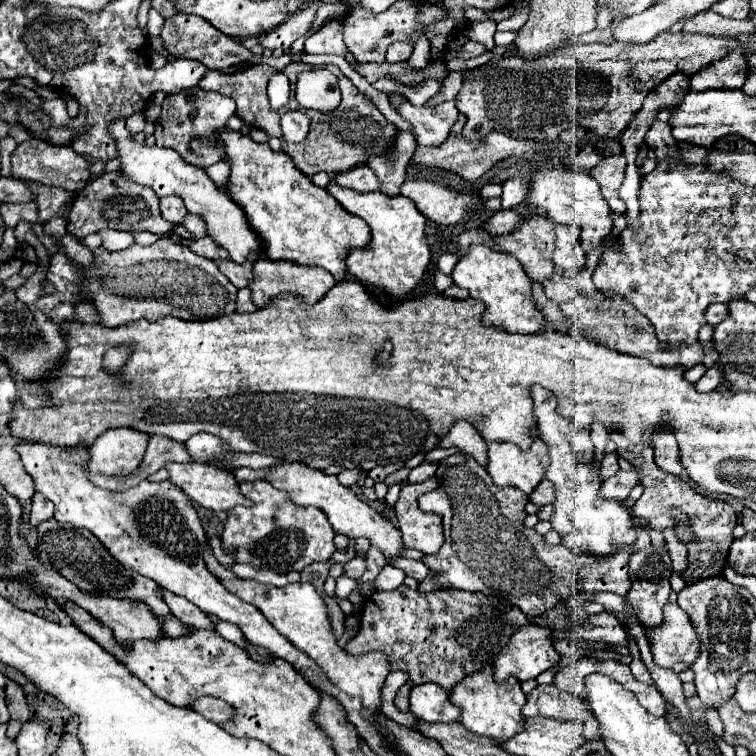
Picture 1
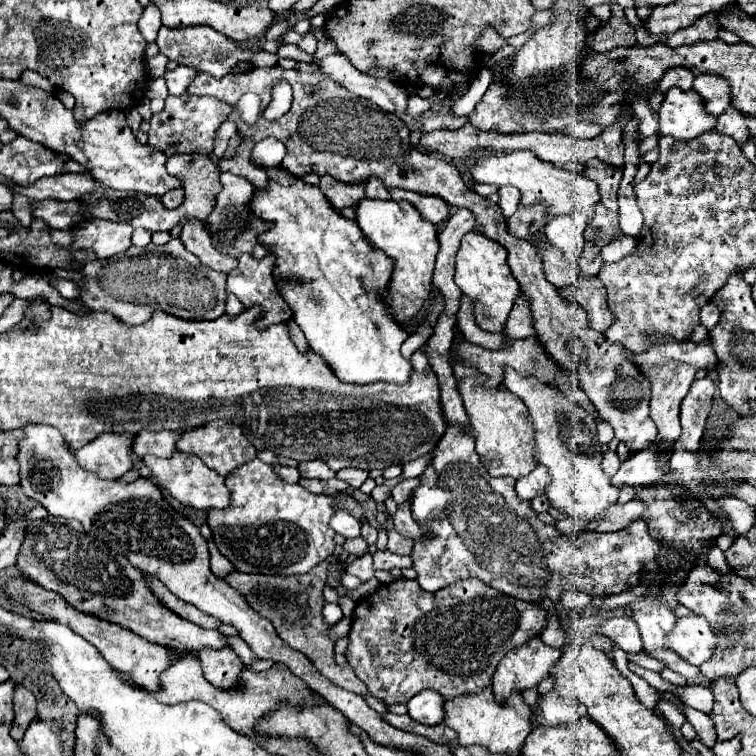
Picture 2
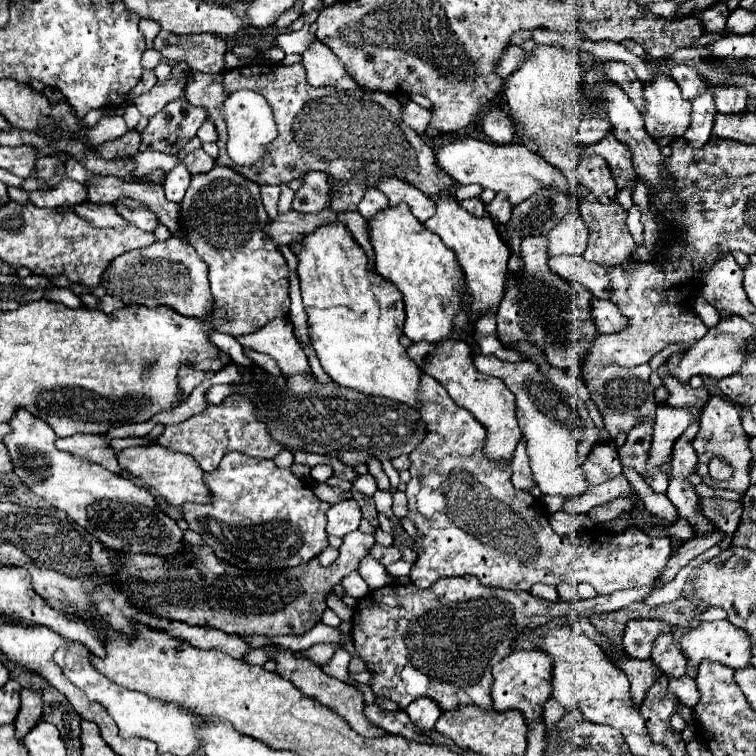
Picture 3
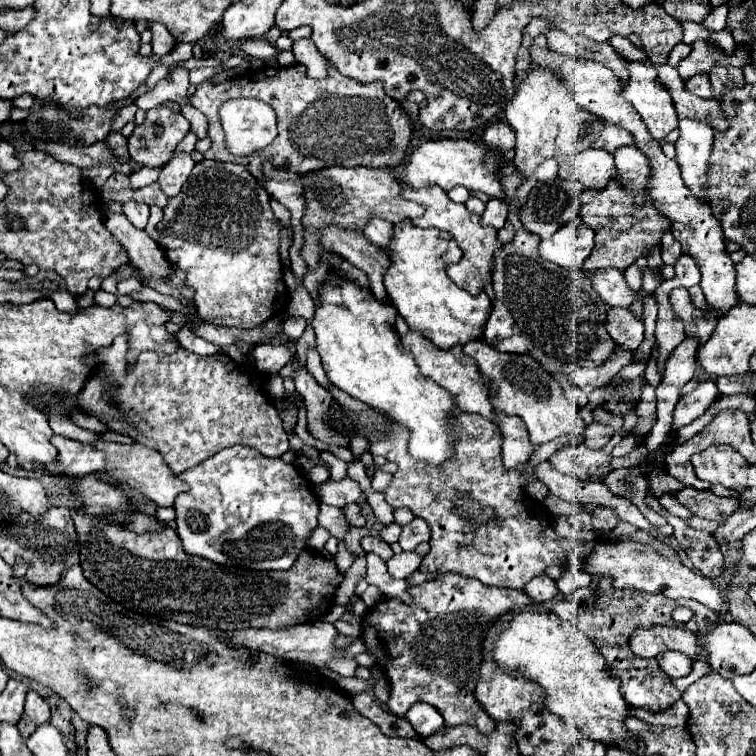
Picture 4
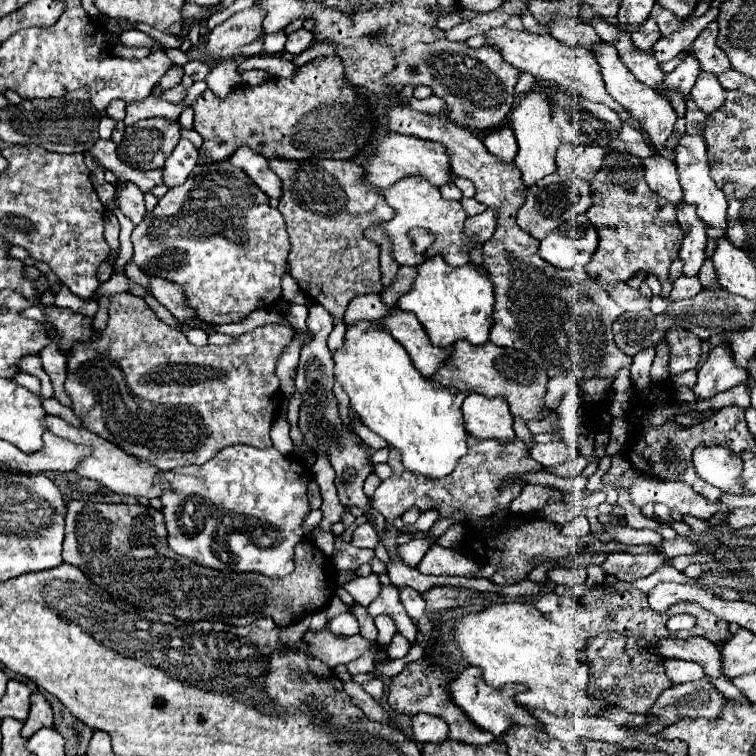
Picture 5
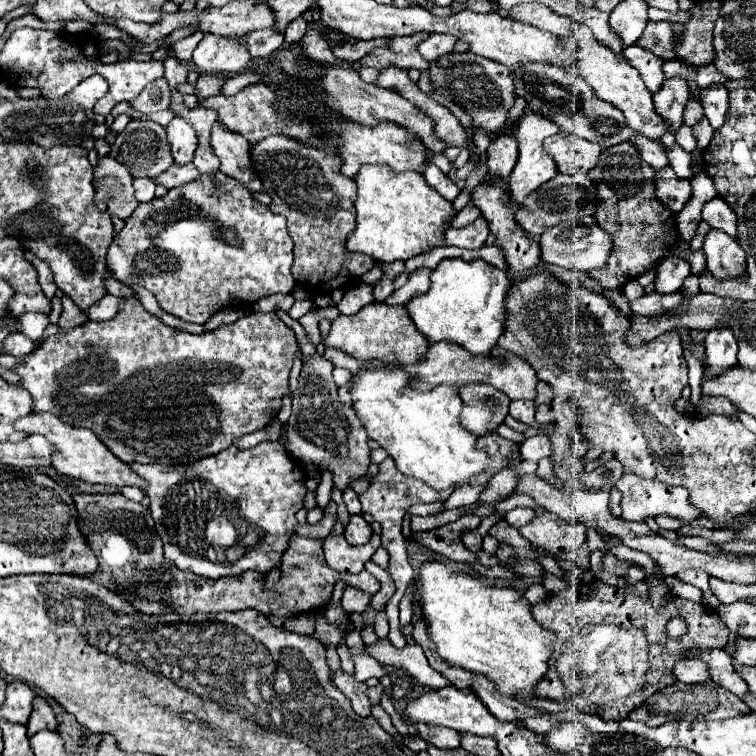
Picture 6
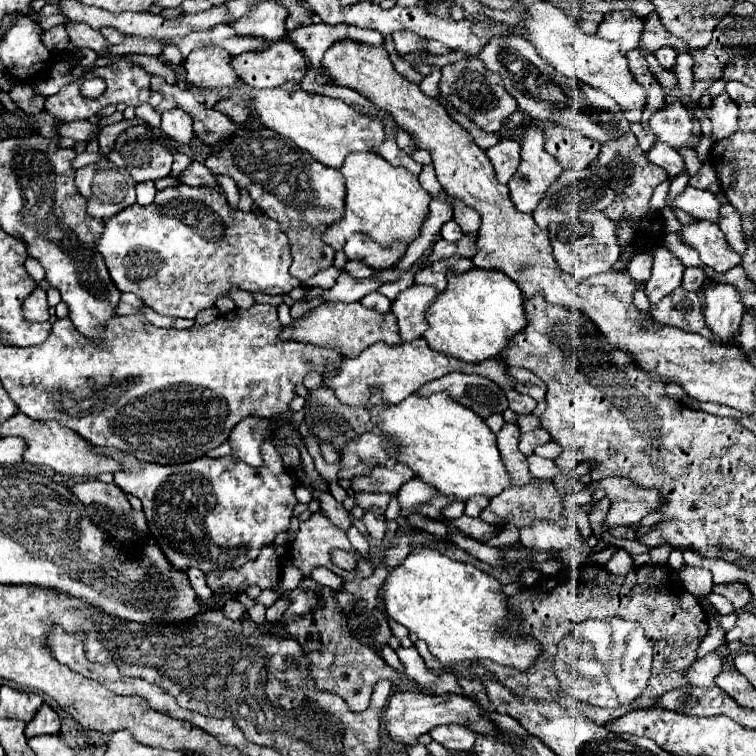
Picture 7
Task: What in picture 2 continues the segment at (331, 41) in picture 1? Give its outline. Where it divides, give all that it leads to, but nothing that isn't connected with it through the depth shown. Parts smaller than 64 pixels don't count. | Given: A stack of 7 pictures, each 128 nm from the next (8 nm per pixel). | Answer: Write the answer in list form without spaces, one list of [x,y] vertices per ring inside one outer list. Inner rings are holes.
[[[306,32],[306,34],[302,36],[302,40],[298,42],[298,48],[312,56],[314,50],[316,50],[316,36],[314,36],[314,32]]]

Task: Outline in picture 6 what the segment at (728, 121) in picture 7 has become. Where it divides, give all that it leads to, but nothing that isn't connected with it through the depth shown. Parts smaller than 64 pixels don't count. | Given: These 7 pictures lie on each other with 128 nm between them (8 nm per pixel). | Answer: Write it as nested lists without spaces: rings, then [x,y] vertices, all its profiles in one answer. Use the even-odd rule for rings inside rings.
[[[710,86],[704,90],[700,102],[710,126],[714,130],[720,130],[728,116],[728,90],[724,86]]]

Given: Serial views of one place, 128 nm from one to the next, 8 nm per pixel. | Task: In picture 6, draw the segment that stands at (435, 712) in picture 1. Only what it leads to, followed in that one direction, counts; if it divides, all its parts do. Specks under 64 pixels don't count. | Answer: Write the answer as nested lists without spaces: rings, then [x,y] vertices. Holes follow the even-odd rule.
[[[418,728],[418,734],[436,748],[460,748],[460,732],[452,728]]]

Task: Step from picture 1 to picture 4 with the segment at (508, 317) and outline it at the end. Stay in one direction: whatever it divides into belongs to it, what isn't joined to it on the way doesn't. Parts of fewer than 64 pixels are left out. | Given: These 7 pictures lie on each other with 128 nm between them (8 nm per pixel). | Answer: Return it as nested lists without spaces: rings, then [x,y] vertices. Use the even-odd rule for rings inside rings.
[[[424,186],[424,188],[406,188],[404,192],[400,192],[402,200],[412,200],[416,204],[422,204],[426,208],[424,216],[414,218],[412,224],[414,226],[436,226],[438,230],[446,230],[448,234],[452,234],[452,238],[456,240],[458,248],[464,252],[464,256],[460,258],[458,264],[450,264],[448,276],[460,286],[466,288],[468,292],[478,292],[484,288],[484,282],[490,280],[490,260],[494,250],[500,248],[500,240],[496,238],[496,230],[488,228],[488,226],[480,226],[480,220],[476,214],[468,212],[464,204],[456,204],[452,202],[444,190],[440,190],[440,186]]]

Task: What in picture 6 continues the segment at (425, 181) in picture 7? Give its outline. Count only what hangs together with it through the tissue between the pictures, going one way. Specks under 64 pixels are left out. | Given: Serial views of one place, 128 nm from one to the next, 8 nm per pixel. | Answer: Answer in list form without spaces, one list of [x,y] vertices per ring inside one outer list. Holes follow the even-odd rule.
[[[428,164],[428,166],[426,166],[424,178],[426,178],[426,182],[428,182],[442,198],[446,198],[448,202],[454,202],[456,196],[460,194],[460,188],[458,188],[436,164]]]

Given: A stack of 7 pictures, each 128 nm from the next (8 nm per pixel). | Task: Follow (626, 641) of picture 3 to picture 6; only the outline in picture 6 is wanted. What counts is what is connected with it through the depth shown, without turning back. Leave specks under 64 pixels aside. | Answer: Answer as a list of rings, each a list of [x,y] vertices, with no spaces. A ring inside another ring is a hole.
[[[708,650],[708,652],[700,652],[698,658],[702,658],[704,662],[708,662],[710,668],[710,676],[716,684],[720,684],[722,688],[728,688],[732,694],[736,696],[744,696],[748,694],[748,686],[744,684],[742,676],[734,670],[732,666],[732,658],[728,656],[726,650]]]

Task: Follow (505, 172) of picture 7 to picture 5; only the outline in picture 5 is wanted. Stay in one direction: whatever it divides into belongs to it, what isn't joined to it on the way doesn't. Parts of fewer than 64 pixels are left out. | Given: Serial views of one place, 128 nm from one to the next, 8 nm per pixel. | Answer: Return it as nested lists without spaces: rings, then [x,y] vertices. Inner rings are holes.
[[[502,126],[494,132],[490,132],[486,138],[484,138],[484,146],[488,148],[490,154],[494,154],[498,160],[502,160],[504,164],[512,162],[516,152],[518,152],[518,144],[516,144],[516,138],[514,138],[514,132],[512,128],[508,126]]]

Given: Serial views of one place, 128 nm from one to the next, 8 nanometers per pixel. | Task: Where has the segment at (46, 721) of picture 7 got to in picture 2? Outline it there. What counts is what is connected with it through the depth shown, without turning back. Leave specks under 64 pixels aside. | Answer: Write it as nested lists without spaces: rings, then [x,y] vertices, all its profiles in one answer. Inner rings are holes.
[[[16,686],[16,690],[14,690],[14,714],[16,714],[16,718],[12,722],[10,736],[14,740],[22,740],[26,728],[38,716],[36,696],[30,690],[26,690],[24,686]]]

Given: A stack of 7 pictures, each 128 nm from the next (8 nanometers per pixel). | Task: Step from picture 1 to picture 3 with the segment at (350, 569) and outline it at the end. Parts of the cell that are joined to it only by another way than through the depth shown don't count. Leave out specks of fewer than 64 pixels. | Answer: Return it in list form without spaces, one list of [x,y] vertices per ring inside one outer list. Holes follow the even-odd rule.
[[[370,554],[360,562],[358,574],[364,578],[364,582],[370,586],[370,590],[384,588],[384,586],[388,586],[392,582],[390,576],[388,576],[388,572],[386,572],[386,568]]]

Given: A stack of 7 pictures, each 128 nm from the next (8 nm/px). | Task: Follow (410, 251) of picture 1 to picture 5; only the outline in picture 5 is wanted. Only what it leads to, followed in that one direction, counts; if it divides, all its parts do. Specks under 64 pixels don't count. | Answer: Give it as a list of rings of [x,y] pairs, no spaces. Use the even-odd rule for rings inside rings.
[[[420,228],[413,229],[410,232],[412,232],[412,240],[416,244],[416,252],[426,252],[434,240],[433,234]],[[434,256],[418,266],[416,286],[408,296],[400,296],[398,308],[416,314],[434,346],[452,346],[458,340],[482,346],[488,342],[492,328],[494,284],[490,282],[490,274],[480,272],[474,262],[454,268],[442,256]]]

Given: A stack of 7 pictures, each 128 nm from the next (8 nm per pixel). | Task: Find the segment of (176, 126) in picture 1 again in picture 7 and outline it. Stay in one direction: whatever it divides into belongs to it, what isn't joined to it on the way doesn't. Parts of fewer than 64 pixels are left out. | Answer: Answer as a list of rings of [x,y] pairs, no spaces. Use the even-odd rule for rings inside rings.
[[[138,124],[116,138],[108,160],[118,168],[128,170],[134,182],[146,182],[168,176],[174,156],[154,140],[152,128]]]

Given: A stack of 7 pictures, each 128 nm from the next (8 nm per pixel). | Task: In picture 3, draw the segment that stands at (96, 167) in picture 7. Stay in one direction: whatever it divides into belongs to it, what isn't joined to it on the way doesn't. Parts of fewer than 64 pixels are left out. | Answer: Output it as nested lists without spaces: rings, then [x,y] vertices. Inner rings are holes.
[[[126,198],[126,200],[116,202],[116,210],[118,210],[118,214],[122,214],[130,224],[134,224],[134,226],[140,228],[140,230],[152,232],[152,230],[156,228],[156,224],[158,224],[156,216],[154,216],[152,212],[148,212],[148,208],[140,206],[140,204],[134,202],[134,200],[128,200],[128,198]]]

